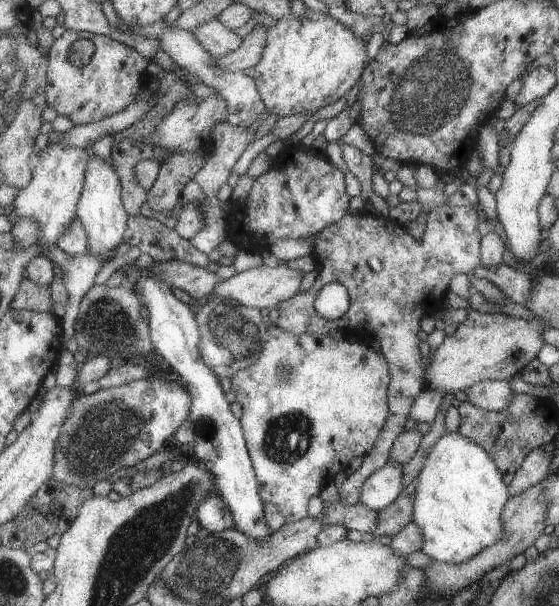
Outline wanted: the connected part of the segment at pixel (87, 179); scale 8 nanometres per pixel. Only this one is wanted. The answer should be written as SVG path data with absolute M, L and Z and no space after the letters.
M89 156L82 182L82 190L76 205L76 218L86 235L86 251L101 257L105 262L115 255L114 247L122 242L122 235L126 230L125 218L128 217L122 206L120 176L112 162Z

